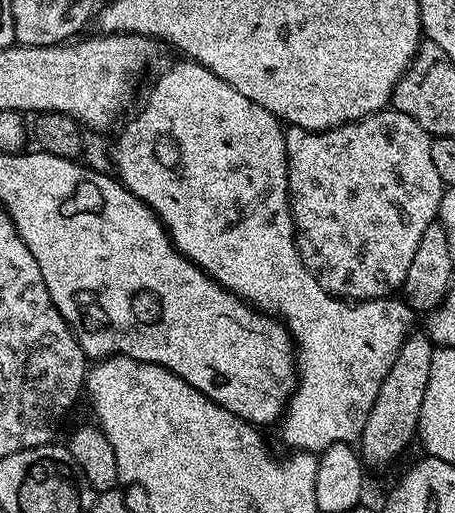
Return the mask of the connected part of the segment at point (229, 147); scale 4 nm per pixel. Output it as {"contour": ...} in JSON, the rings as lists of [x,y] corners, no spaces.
{"contour":[[[179,58],[179,61],[172,68],[165,69],[156,78],[155,85],[147,92],[147,101],[144,102],[143,109],[120,130],[111,156],[115,159],[113,172],[119,183],[138,200],[142,200],[144,204],[151,207],[152,212],[158,216],[159,221],[167,229],[171,241],[175,244],[175,249],[182,256],[186,256],[191,263],[202,268],[224,290],[232,292],[241,300],[246,300],[252,308],[264,314],[278,314],[281,317],[282,323],[291,334],[293,348],[297,353],[295,391],[292,392],[291,399],[288,400],[287,407],[281,417],[281,423],[278,425],[284,442],[289,446],[288,449],[319,454],[331,444],[351,444],[358,441],[359,435],[363,433],[365,422],[369,418],[369,410],[373,410],[373,402],[377,398],[381,382],[385,378],[385,374],[389,374],[389,366],[393,366],[401,346],[412,331],[413,325],[411,323],[417,319],[417,316],[399,298],[357,300],[354,302],[340,298],[335,293],[328,292],[323,287],[322,282],[319,281],[318,275],[307,267],[306,262],[301,258],[299,247],[295,244],[295,222],[291,219],[291,206],[287,191],[287,138],[284,125],[276,120],[272,112],[257,106],[257,102],[249,102],[249,98],[245,98],[245,94],[233,90],[233,86],[229,86],[221,78],[217,78],[217,74],[213,74],[205,66],[195,63],[190,58]]]}

